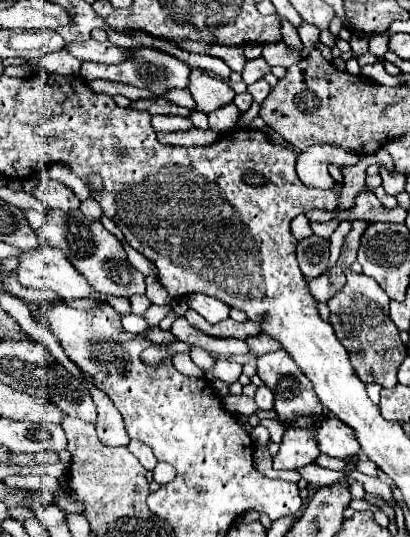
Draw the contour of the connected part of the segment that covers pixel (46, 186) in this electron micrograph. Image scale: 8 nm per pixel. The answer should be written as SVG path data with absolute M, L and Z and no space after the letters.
M40 179L34 187L34 197L60 211L76 211L80 207L78 197L66 185L52 179Z

